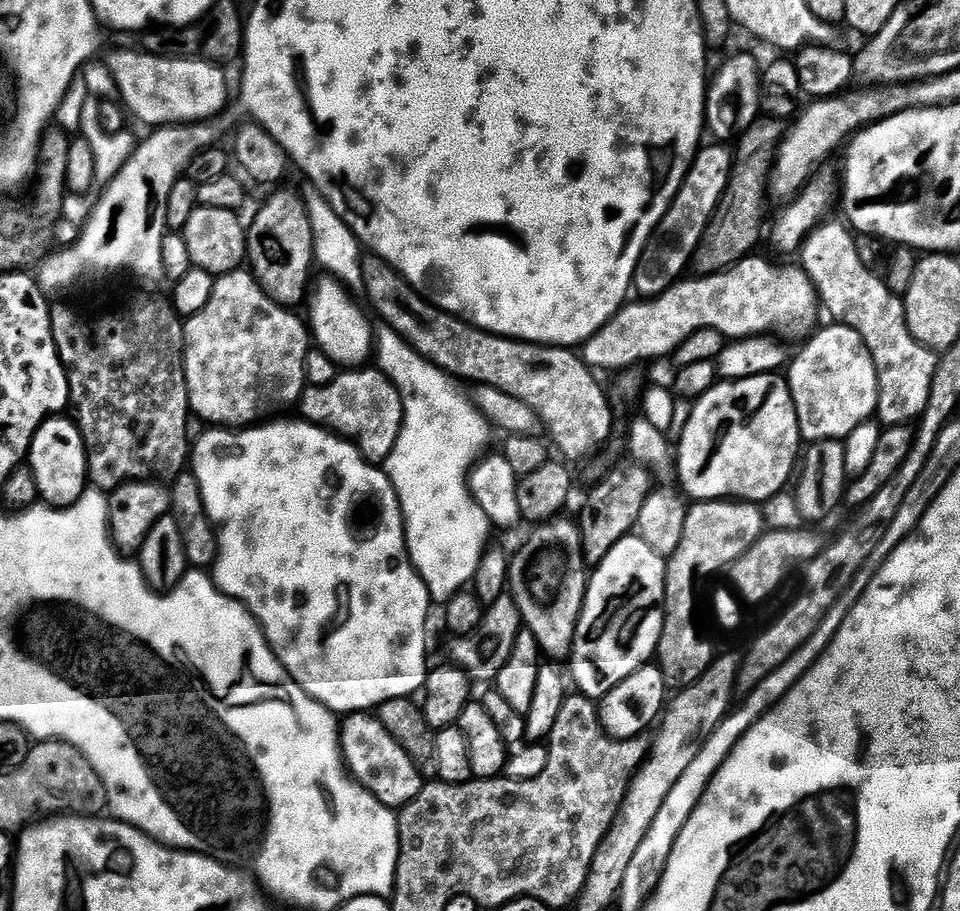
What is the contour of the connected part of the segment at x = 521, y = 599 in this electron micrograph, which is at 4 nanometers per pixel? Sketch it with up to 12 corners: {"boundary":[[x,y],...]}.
{"boundary":[[545,523],[506,588],[541,653],[567,661],[590,579],[580,529]]}

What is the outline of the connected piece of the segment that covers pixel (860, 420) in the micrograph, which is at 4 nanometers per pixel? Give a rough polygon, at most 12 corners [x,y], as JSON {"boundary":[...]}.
{"boundary":[[845,324],[821,327],[786,372],[808,442],[876,416],[878,374]]}

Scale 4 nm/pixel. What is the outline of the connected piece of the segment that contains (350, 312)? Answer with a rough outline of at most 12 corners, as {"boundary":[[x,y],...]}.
{"boundary":[[327,274],[306,300],[315,347],[337,366],[367,365],[373,325]]}

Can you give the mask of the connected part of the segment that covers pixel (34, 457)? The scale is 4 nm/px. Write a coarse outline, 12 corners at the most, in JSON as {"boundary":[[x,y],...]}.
{"boundary":[[57,414],[32,436],[26,464],[39,499],[78,502],[88,480],[83,436]]}

